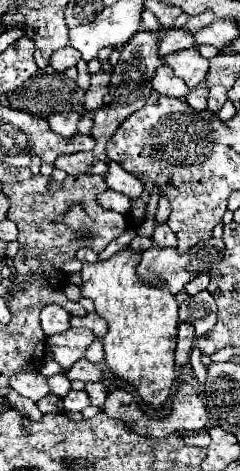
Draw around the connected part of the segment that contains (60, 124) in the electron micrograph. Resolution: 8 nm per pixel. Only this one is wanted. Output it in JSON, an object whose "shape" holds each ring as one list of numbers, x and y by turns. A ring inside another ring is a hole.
{"shape":[[69,111,69,115,49,115,47,123,53,133,69,137,77,133,77,123,85,115,85,111]]}

